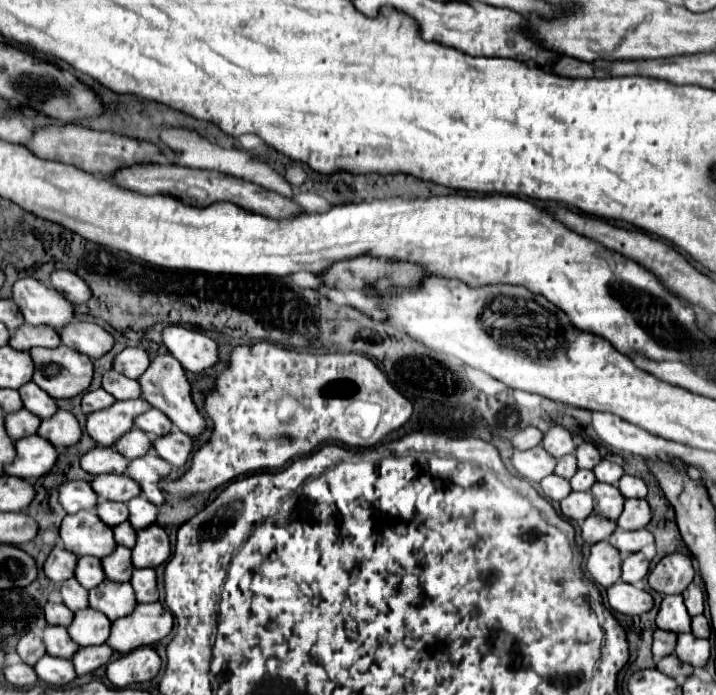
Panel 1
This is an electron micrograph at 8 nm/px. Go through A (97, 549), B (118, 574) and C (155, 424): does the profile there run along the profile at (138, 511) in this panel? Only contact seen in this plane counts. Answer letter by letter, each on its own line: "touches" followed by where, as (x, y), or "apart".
A: apart
B: apart
C: apart

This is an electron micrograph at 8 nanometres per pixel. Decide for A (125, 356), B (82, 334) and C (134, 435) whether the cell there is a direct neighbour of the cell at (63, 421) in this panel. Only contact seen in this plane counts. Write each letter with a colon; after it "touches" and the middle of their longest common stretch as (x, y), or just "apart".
A: apart
B: apart
C: apart

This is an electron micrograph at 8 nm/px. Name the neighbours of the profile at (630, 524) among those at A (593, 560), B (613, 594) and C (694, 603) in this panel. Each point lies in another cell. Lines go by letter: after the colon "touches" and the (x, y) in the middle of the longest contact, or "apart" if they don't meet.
A: apart
B: apart
C: apart

